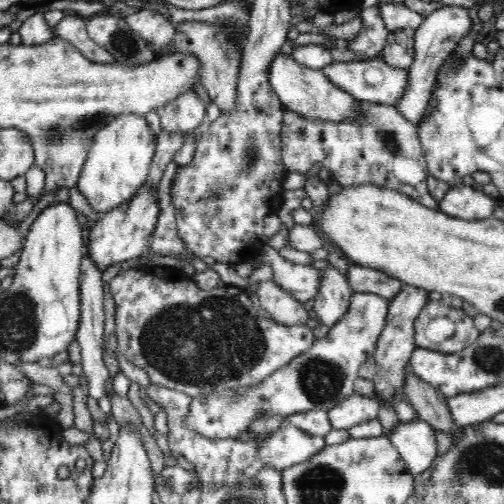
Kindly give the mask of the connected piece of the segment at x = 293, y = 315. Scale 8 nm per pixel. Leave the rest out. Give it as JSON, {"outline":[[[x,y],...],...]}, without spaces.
{"outline":[[[272,279],[258,282],[257,296],[261,307],[276,323],[306,325],[311,316],[311,313],[304,309],[303,303],[274,283]]]}

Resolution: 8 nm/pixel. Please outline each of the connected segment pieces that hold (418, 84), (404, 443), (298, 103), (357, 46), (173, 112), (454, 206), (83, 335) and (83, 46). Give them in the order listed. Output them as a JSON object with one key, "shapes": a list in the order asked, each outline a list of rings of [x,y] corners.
{"shapes":[[[[450,5],[433,10],[422,24],[415,30],[414,60],[408,69],[408,86],[404,96],[394,104],[404,118],[414,124],[425,118],[425,110],[432,97],[432,90],[436,86],[436,74],[440,66],[450,58],[456,45],[472,30],[472,20],[468,9],[462,6]]],[[[417,419],[400,422],[398,426],[394,426],[394,430],[385,432],[384,436],[390,439],[409,471],[415,476],[430,469],[438,455],[434,432],[435,428]]],[[[278,52],[268,70],[268,81],[274,93],[280,97],[284,108],[306,119],[324,120],[324,123],[338,123],[341,120],[355,120],[360,113],[360,101],[332,83],[322,69],[313,69],[296,62],[290,55]]],[[[380,4],[360,10],[362,26],[348,49],[363,60],[374,59],[383,50],[388,38],[388,27],[380,15]]],[[[195,90],[178,95],[158,111],[162,131],[185,134],[200,131],[206,124],[206,108],[206,102]]],[[[460,184],[459,187],[451,188],[449,194],[439,202],[438,210],[454,218],[479,221],[493,216],[494,210],[498,208],[497,202],[498,199],[482,191]]],[[[84,256],[81,264],[80,294],[81,294],[81,314],[79,328],[76,333],[76,340],[81,348],[81,364],[83,373],[88,381],[88,395],[98,401],[106,395],[104,383],[109,377],[108,368],[104,364],[104,281],[98,269],[97,263],[91,260],[90,256]]],[[[66,13],[64,18],[55,27],[53,31],[56,36],[68,40],[80,52],[92,62],[101,62],[102,64],[114,64],[116,59],[108,50],[96,44],[87,33],[87,21],[75,13]]]]}

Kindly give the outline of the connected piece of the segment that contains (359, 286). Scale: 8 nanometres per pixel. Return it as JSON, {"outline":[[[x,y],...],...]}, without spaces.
{"outline":[[[350,264],[346,281],[352,294],[378,294],[387,299],[396,296],[404,285],[398,278],[392,278],[378,270],[355,264]]]}

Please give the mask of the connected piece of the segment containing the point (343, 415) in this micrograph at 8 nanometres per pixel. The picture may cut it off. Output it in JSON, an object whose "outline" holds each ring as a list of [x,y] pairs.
{"outline":[[[353,393],[334,408],[330,408],[327,415],[332,428],[349,429],[351,426],[360,425],[361,422],[377,418],[380,408],[381,404],[376,398],[366,398]]]}

